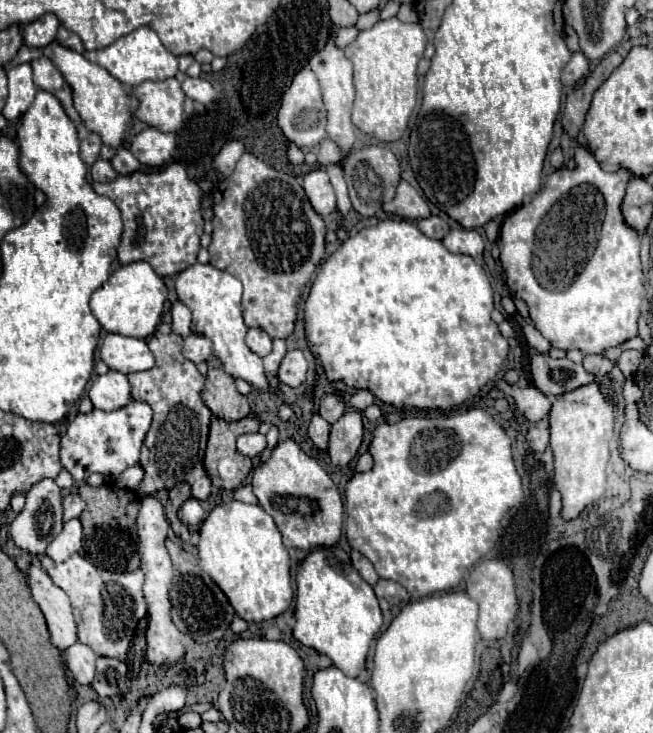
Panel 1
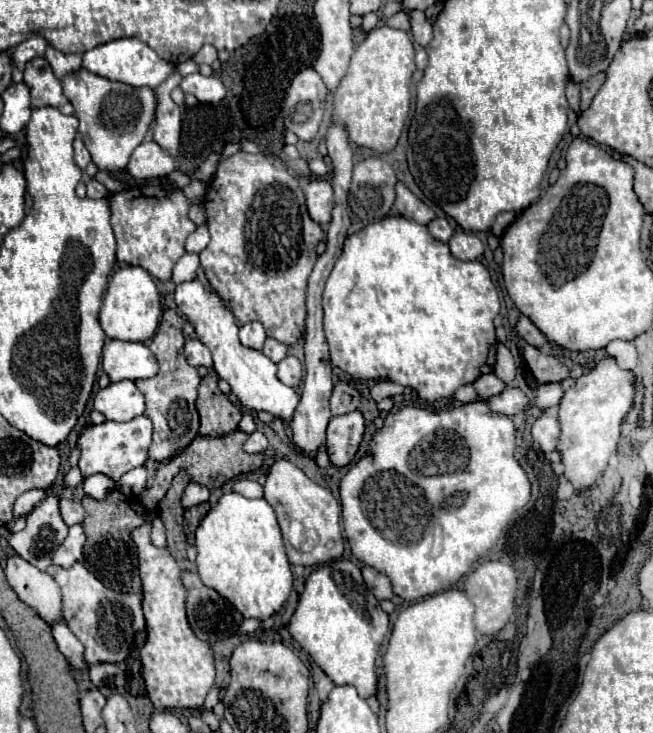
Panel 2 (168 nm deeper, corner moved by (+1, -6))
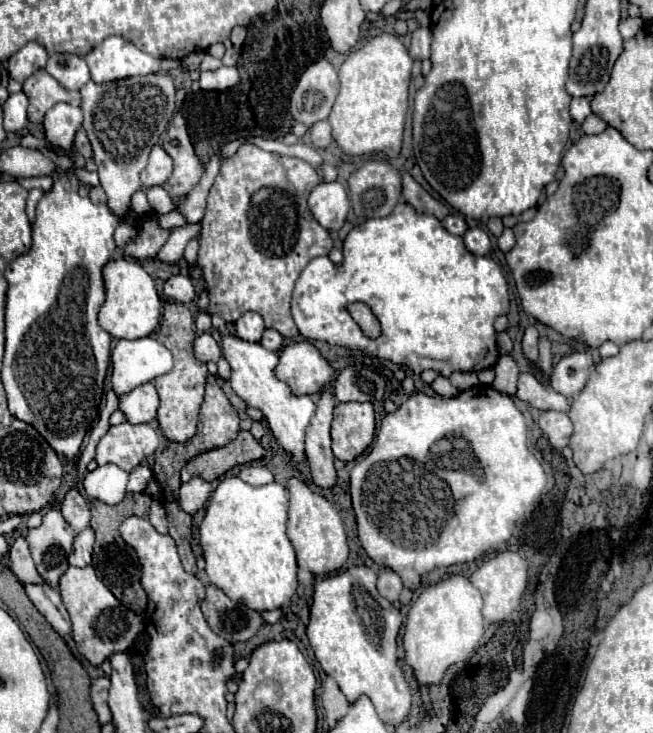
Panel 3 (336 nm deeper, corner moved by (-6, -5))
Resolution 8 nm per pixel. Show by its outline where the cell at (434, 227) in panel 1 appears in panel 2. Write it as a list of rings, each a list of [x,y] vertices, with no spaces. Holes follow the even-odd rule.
[[[434,219],[430,225],[428,225],[428,231],[432,231],[432,235],[436,235],[436,239],[440,239],[440,241],[448,241],[450,237],[452,237],[452,233],[454,233],[454,229],[452,229],[452,225],[448,223],[448,219]]]

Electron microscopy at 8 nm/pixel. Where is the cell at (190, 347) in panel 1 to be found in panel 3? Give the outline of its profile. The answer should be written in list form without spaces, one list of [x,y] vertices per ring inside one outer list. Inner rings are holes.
[[[199,334],[193,342],[195,358],[201,362],[217,362],[221,358],[221,348],[211,334]]]

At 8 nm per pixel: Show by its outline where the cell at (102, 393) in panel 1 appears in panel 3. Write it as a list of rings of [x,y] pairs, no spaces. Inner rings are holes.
[[[151,382],[137,386],[135,390],[119,396],[119,410],[131,424],[153,422],[159,408],[159,396]]]

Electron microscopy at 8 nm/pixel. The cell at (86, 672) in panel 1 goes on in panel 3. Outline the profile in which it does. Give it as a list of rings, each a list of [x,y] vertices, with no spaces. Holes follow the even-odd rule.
[[[27,584],[25,586],[27,596],[31,598],[31,602],[35,604],[35,608],[45,616],[45,620],[53,626],[53,630],[65,638],[71,640],[71,618],[61,602],[61,596],[57,590],[53,590],[51,586],[35,586],[35,584]]]

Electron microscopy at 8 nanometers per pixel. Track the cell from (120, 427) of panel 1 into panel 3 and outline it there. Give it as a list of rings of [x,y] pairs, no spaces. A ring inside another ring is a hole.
[[[129,424],[111,426],[97,444],[97,464],[117,464],[129,472],[145,462],[159,446],[159,434],[151,424]]]

